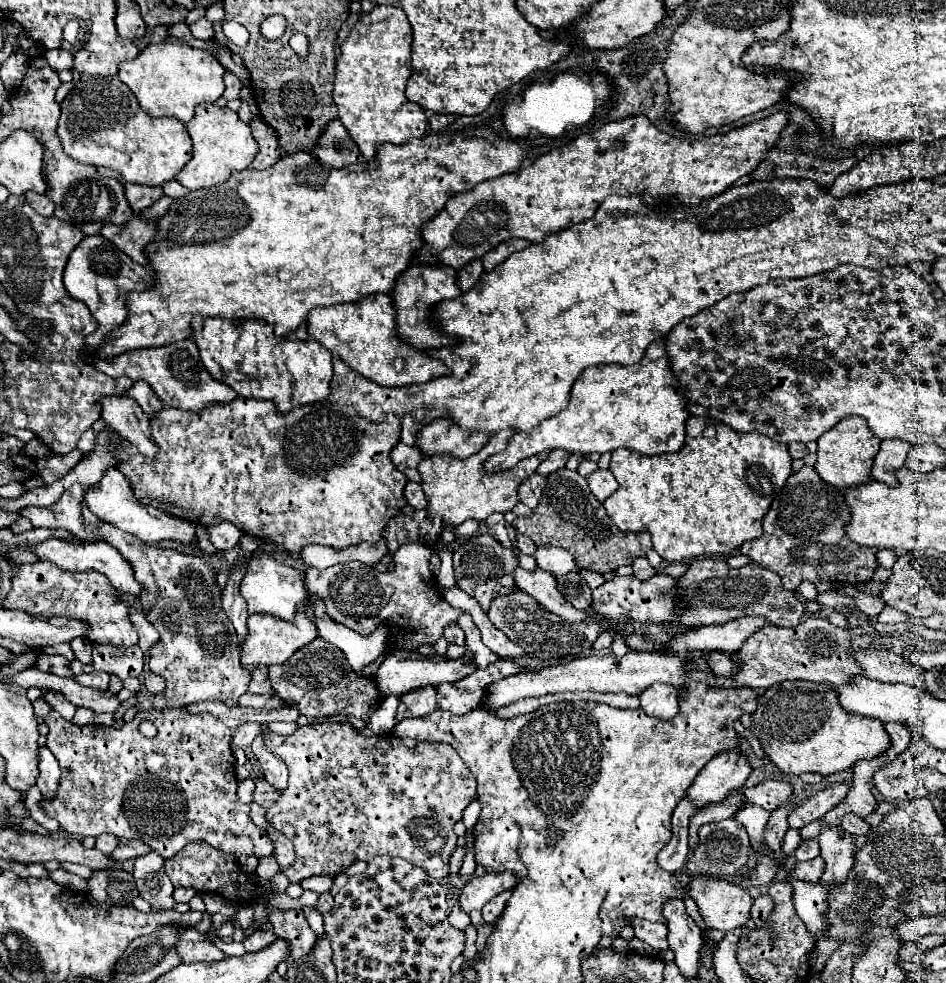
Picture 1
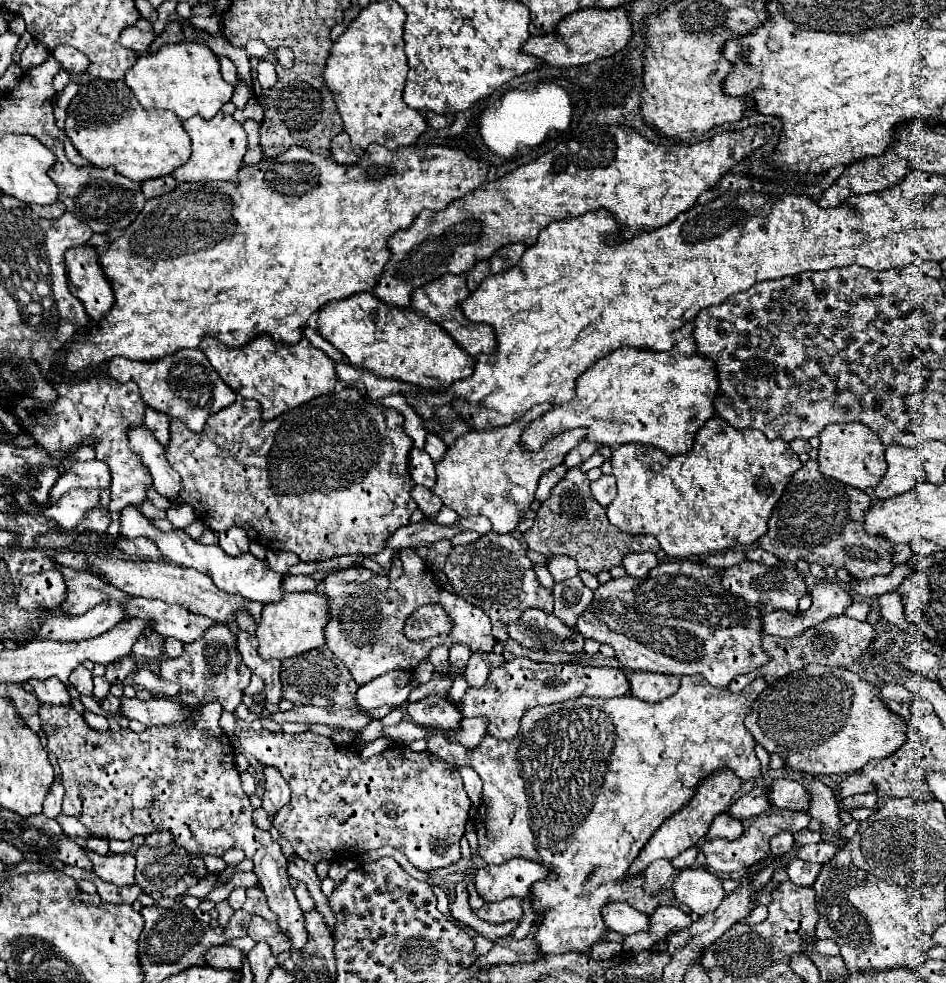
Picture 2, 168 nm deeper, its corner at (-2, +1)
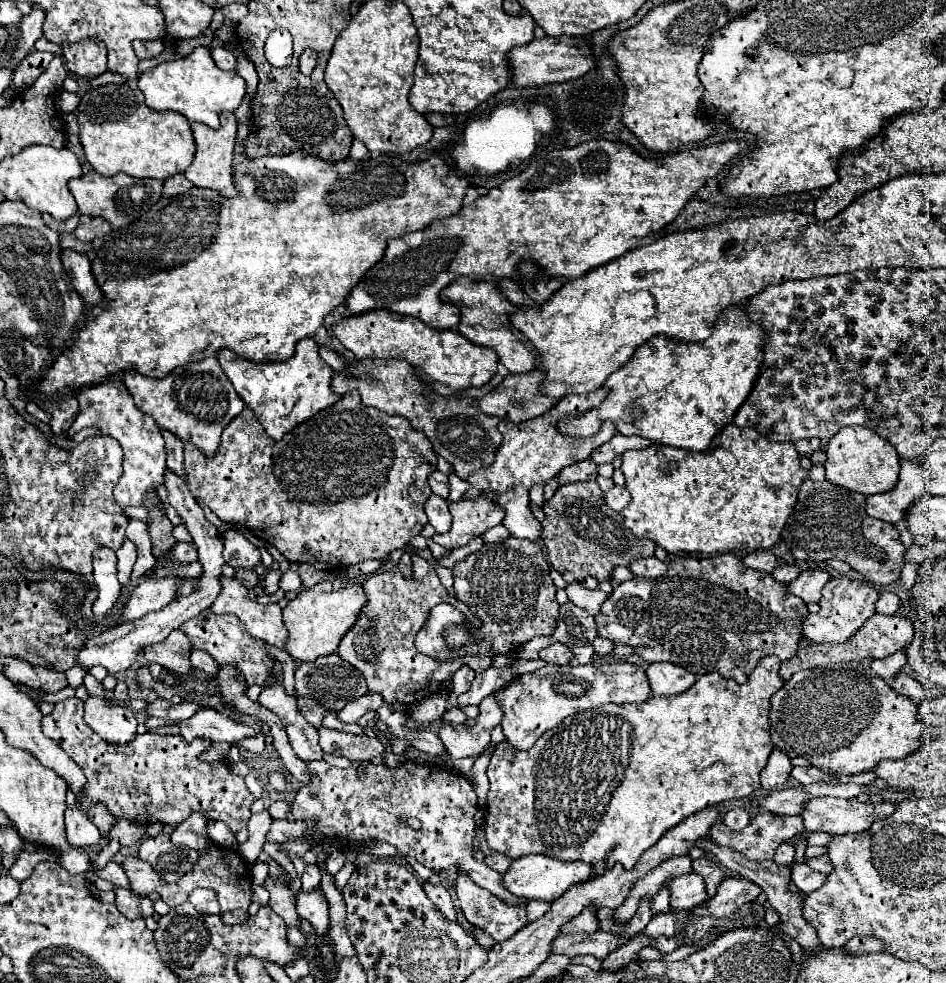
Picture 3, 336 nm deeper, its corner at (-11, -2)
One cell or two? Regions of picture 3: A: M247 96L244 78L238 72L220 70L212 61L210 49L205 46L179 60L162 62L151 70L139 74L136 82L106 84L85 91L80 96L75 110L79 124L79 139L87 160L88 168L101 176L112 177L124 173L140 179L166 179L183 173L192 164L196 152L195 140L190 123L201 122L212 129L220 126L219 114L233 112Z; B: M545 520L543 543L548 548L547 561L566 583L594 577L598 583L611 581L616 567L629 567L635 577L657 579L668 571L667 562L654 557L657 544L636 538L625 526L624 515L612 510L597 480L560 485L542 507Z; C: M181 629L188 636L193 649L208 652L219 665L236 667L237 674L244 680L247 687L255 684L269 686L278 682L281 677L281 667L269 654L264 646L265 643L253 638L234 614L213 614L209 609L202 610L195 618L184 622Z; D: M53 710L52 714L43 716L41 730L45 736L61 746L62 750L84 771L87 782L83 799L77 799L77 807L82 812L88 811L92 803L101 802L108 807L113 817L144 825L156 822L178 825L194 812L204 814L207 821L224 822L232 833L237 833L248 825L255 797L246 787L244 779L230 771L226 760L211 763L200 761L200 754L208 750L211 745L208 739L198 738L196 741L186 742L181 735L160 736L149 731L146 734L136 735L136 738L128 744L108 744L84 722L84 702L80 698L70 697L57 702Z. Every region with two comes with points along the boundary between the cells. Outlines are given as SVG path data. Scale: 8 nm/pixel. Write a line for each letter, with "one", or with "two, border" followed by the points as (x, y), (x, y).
A: two, border (135, 83), (143, 96), (144, 102), (150, 108), (162, 112), (175, 111), (189, 123)
B: two, border (653, 555), (639, 557), (629, 567)
C: one
D: one

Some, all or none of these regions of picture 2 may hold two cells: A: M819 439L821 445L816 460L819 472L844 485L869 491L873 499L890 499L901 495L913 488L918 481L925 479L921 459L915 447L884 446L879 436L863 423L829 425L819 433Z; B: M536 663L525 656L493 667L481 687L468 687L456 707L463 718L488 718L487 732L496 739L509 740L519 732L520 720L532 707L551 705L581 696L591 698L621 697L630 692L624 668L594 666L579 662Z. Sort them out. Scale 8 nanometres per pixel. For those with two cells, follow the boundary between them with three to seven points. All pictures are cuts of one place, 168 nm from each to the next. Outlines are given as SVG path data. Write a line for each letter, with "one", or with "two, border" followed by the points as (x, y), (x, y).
A: two, border (886, 446), (884, 473), (869, 491)
B: one

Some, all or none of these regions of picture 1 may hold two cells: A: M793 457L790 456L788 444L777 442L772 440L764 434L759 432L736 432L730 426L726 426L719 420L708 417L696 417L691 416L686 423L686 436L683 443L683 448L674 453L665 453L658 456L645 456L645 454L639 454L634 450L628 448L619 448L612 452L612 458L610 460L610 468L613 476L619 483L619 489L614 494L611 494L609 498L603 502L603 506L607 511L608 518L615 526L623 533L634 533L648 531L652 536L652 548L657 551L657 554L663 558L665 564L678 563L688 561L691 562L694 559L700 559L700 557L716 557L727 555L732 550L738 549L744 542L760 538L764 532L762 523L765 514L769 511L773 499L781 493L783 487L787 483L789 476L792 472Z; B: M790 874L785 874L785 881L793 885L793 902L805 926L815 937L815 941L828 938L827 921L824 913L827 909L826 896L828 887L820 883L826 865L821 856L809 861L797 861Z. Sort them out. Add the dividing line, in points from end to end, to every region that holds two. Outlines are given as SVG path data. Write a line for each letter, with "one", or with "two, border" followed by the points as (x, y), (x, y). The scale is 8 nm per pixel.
A: one
B: two, border (788, 874), (805, 882), (819, 883)

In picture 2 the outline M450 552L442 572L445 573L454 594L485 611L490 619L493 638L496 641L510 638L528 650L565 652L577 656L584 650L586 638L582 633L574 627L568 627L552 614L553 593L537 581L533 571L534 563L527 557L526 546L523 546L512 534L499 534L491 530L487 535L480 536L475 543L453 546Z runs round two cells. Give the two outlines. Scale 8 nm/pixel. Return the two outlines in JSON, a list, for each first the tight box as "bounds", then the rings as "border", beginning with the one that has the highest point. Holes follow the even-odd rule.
[{"bounds":[445,531,553,641],"border":[[[489,531],[475,543],[453,546],[445,561],[445,573],[453,593],[485,611],[492,626],[493,638],[503,641],[509,638],[508,626],[519,619],[522,611],[536,608],[552,613],[553,593],[542,586],[535,572],[534,563],[526,554],[526,546],[512,534],[499,534]]]},{"bounds":[508,608,586,656],"border":[[[536,608],[522,611],[519,619],[508,626],[508,635],[523,648],[535,651],[565,652],[579,656],[586,638],[568,627],[556,615]]]}]

